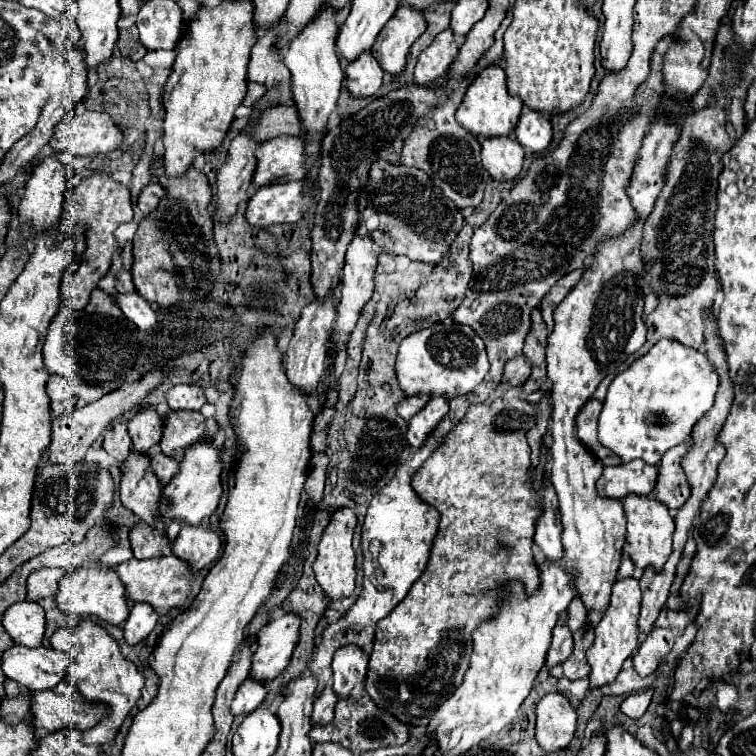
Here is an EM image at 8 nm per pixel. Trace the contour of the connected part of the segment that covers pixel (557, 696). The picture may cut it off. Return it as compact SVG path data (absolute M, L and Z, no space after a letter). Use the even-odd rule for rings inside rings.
M550 693L536 705L536 739L546 753L566 749L574 739L576 711L562 693Z

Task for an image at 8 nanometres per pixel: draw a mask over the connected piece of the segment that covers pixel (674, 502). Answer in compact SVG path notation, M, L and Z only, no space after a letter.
M688 441L664 453L660 461L660 473L658 473L658 483L654 487L654 493L656 499L662 501L670 511L680 509L690 495L690 485L680 467L680 459L686 453L686 449L688 449Z

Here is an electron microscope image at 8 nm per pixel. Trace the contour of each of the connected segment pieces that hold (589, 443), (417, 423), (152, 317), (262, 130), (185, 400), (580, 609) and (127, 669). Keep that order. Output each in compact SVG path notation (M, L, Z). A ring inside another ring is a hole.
M590 399L582 411L576 417L576 429L578 429L578 439L590 449L594 457L598 457L604 465L620 465L618 457L610 453L610 449L602 447L598 441L598 417L602 411L602 403L598 399Z
M432 397L430 403L412 417L408 423L408 443L414 449L420 449L428 437L434 433L434 429L440 425L440 421L448 413L448 401L444 397Z
M138 293L130 295L118 295L116 305L122 309L122 313L138 325L142 331L150 331L158 325L158 313L150 307L148 301L144 301Z
M278 105L268 109L254 129L254 137L262 143L278 135L306 135L306 129L302 129L302 121L298 119L296 105Z
M174 385L166 395L166 403L172 411L200 411L206 403L204 389L200 385Z
M574 597L568 607L568 627L572 633L576 633L584 623L586 623L586 609L584 609L582 601L578 597Z
M82 619L74 627L56 629L50 643L54 649L66 651L70 655L72 663L68 667L68 675L74 679L76 689L88 701L102 701L102 703L110 705L110 715L104 721L100 721L96 727L92 727L90 731L84 731L84 739L82 739L82 741L106 747L114 739L116 731L120 729L120 725L126 719L126 715L130 713L130 709L140 699L140 691L144 687L142 673L136 669L136 665L130 659L126 659L122 655L116 639L92 619Z

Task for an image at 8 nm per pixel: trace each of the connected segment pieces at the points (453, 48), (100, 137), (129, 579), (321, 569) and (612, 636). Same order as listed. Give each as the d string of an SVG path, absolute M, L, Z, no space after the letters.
M452 29L438 33L438 37L432 41L432 45L426 47L418 55L418 63L414 69L414 81L418 85L428 85L428 83L434 83L436 79L444 77L450 63L454 61L456 53L458 53L458 43L452 35Z
M70 111L62 123L54 127L54 135L50 139L50 147L54 151L66 151L70 155L104 155L120 149L124 143L122 129L114 123L114 119L108 113L98 111L82 111L80 115Z
M174 555L160 559L144 559L144 561L130 559L128 563L122 563L114 569L122 579L122 583L126 585L128 599L150 603L160 615L168 615L172 609L180 609L192 591L192 583L196 581L196 571L190 567L190 563Z
M338 509L334 511L330 525L326 527L322 541L318 545L318 557L314 561L314 575L320 587L324 589L326 597L330 601L346 599L354 593L356 589L356 551L352 547L352 537L356 529L356 515L352 509Z
M634 577L618 579L612 587L612 599L608 609L604 611L602 621L596 625L596 641L588 649L586 659L592 667L590 671L590 687L602 687L610 681L616 679L618 671L622 669L622 663L636 651L638 647L638 609L642 601L642 591L640 591L640 581Z

